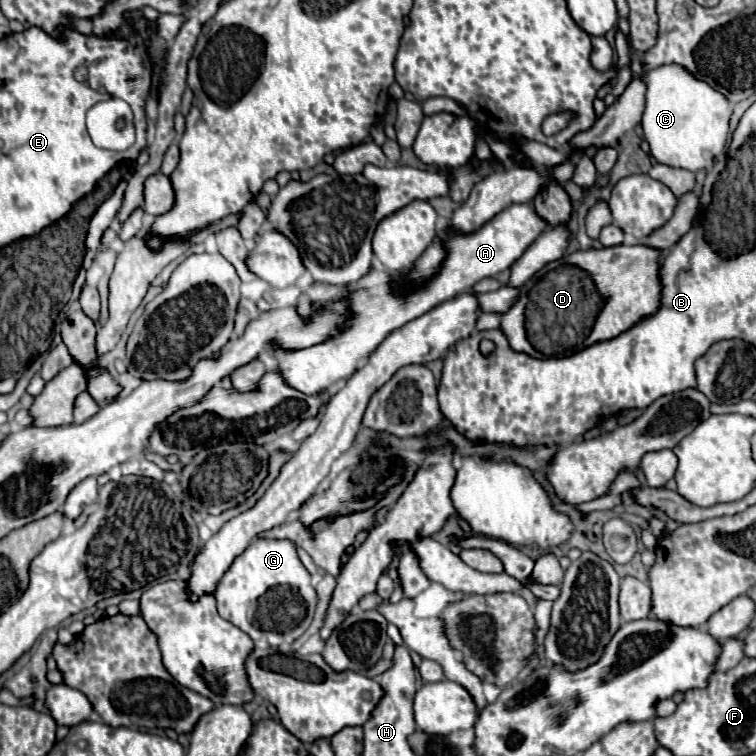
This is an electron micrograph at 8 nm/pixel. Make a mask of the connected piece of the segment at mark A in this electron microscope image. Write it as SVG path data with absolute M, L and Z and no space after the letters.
M531 202L525 204L511 204L503 212L499 212L491 222L487 222L481 230L473 232L471 236L449 236L445 240L447 246L447 258L441 266L439 276L435 276L425 288L409 294L409 296L395 296L393 294L393 276L391 272L371 270L367 276L363 276L357 284L351 284L351 310L353 318L349 320L347 330L343 330L337 338L311 346L307 350L297 352L283 352L275 350L273 354L279 360L279 370L285 378L285 382L305 394L317 394L321 390L327 390L333 384L345 382L359 366L361 358L367 358L395 328L401 328L409 320L419 318L421 314L429 312L437 304L455 298L457 294L469 292L471 286L483 278L495 276L507 268L533 244L533 240L547 228L549 224L533 210Z

